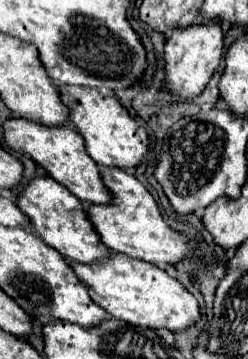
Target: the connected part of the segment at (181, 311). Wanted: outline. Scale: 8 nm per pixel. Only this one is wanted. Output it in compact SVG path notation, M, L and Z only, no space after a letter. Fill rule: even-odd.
M115 254L113 258L93 264L81 264L73 260L69 260L69 264L77 274L77 278L89 290L91 300L95 300L95 304L105 308L113 318L125 320L133 326L141 326L147 330L165 328L171 332L187 330L189 326L201 320L201 308L197 298L181 282L177 282L165 270L149 262Z

